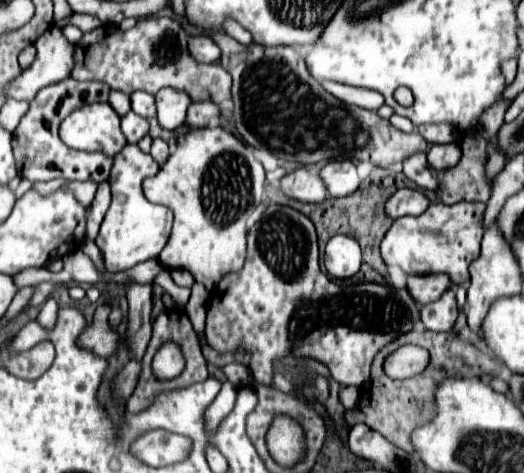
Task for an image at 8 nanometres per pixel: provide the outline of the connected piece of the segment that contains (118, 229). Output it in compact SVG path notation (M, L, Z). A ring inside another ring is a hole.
M127 144L119 154L115 154L113 170L109 176L111 184L111 206L103 218L99 236L95 244L103 252L105 268L109 272L123 272L133 268L139 262L149 258L159 258L161 250L165 248L171 226L173 226L173 212L165 206L151 204L141 190L141 182L147 176L153 176L159 171L159 164L151 158L151 154L141 152L135 144Z

